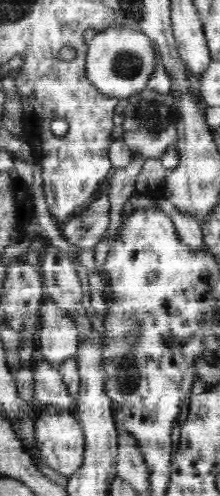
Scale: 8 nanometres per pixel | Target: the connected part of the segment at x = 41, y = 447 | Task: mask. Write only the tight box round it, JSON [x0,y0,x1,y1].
[34,413,85,477]

